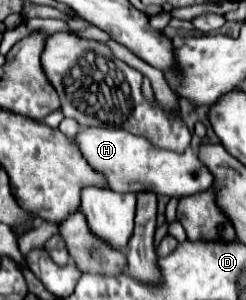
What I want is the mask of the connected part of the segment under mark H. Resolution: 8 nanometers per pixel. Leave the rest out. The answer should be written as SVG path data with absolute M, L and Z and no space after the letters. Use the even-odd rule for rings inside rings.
M94 126L80 130L74 136L74 142L80 154L86 158L86 162L98 174L104 174L108 188L116 192L152 190L156 194L168 194L168 196L190 196L208 190L212 184L212 174L196 158L196 152L192 148L188 148L184 154L176 154L170 150L154 148L146 138L128 134L126 130L110 130Z

